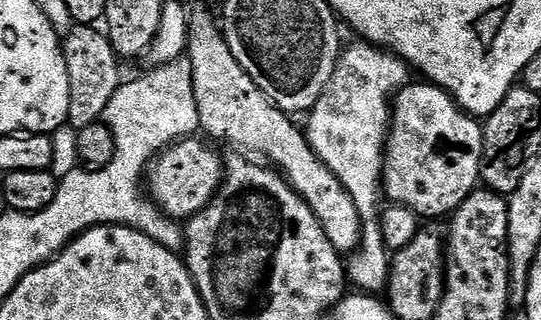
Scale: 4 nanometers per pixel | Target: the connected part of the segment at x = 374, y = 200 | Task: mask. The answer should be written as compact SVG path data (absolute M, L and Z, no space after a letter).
M356 41L356 46L351 46L342 51L339 61L335 63L335 71L331 83L323 90L323 95L317 104L306 115L307 126L305 133L307 143L313 152L333 172L337 180L347 189L347 194L356 205L361 223L361 237L357 249L346 259L345 269L350 285L359 292L383 292L387 288L387 277L391 274L392 255L389 253L385 240L381 236L381 191L383 188L383 155L391 129L392 107L389 103L395 95L412 81L413 74L406 62L398 54L372 46L369 42Z

